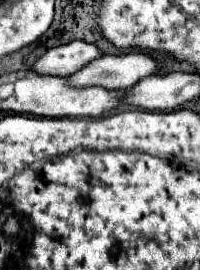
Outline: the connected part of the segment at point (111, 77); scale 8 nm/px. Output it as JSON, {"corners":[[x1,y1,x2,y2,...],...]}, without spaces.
{"corners":[[143,53,101,55,65,79,75,89,103,87,115,91,135,85,143,75,153,75,157,69,157,63]]}

